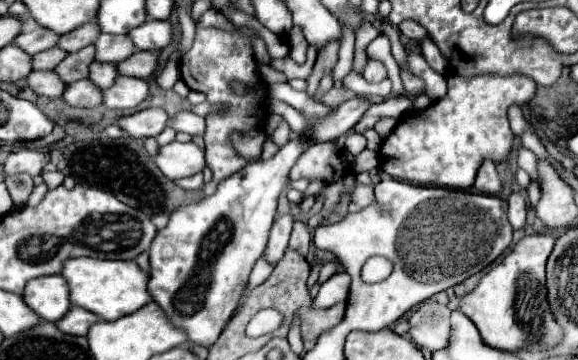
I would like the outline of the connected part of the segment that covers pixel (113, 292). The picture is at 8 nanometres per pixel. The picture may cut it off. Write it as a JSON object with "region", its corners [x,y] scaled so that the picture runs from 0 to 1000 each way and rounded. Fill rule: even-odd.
{"region":[[[126,714],[109,731],[106,764],[119,792],[123,842],[151,864],[161,864],[182,892],[199,892],[213,875],[223,875],[261,836],[261,825],[254,819],[258,758],[244,753],[234,725],[182,725],[161,714]]]}

